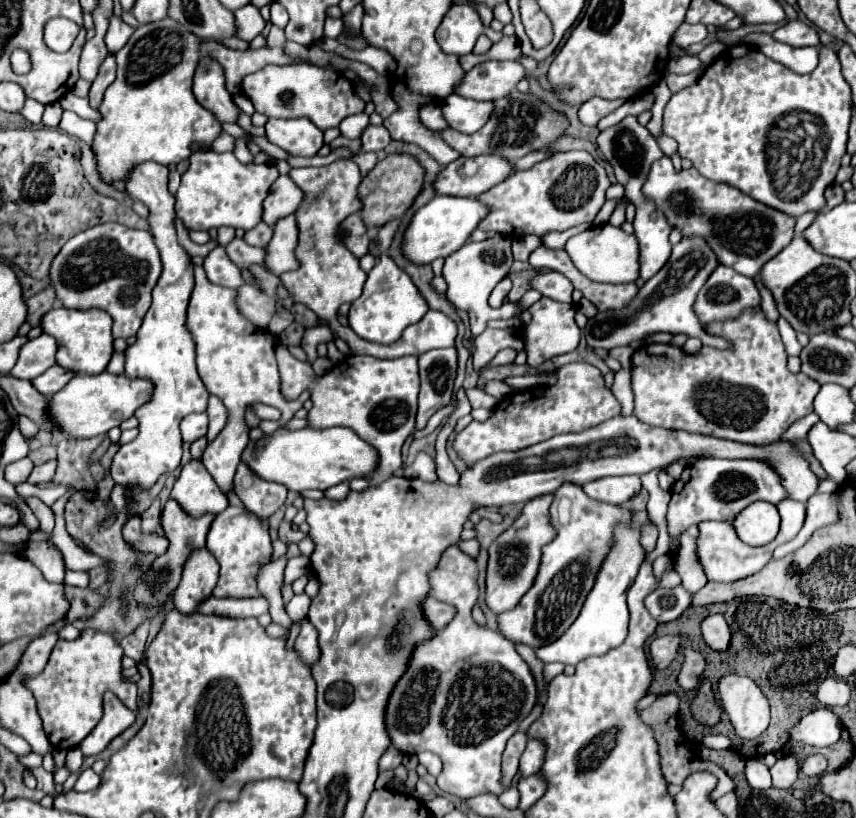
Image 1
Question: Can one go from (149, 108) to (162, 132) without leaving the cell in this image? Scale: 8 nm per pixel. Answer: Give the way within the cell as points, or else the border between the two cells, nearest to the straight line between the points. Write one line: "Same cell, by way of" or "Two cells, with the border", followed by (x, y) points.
Same cell, by way of (156, 120)

